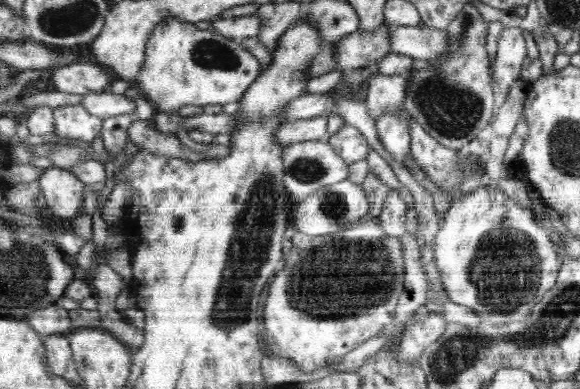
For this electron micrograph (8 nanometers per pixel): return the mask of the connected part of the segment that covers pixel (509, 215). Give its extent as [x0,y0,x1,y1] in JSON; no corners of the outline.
[433,185,563,314]

